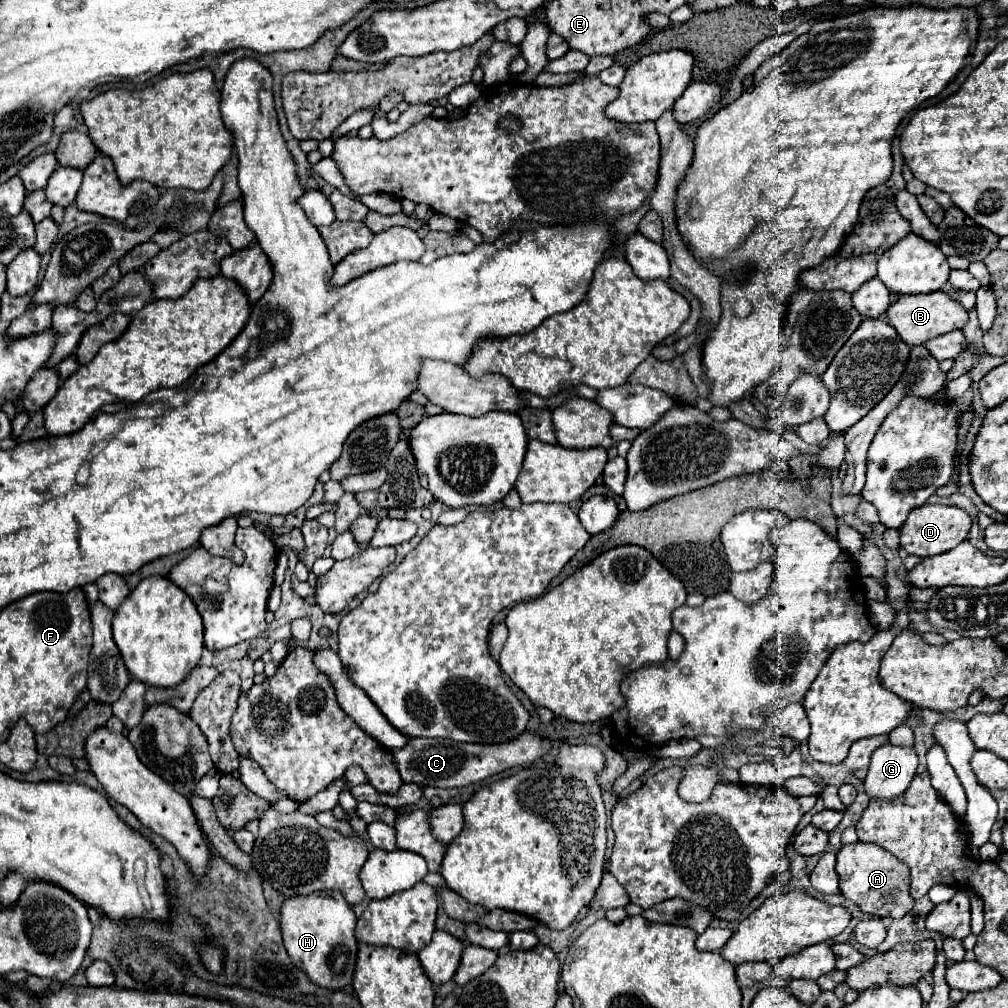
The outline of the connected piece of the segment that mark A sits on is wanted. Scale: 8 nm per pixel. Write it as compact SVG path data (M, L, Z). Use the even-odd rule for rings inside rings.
M857 842L841 846L837 854L837 874L839 874L839 892L851 902L855 902L869 916L903 918L913 908L913 898L909 894L911 874L907 864L903 864L877 844Z

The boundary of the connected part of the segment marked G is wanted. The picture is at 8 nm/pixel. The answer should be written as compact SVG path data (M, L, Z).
M885 744L871 756L865 790L869 798L893 798L905 792L917 770L917 754L913 748Z

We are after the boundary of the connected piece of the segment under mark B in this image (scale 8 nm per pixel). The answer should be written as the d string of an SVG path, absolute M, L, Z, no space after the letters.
M929 292L929 296L899 296L897 302L889 306L887 316L901 340L905 340L909 346L925 344L925 340L937 338L951 330L961 330L969 320L967 310L945 292Z

